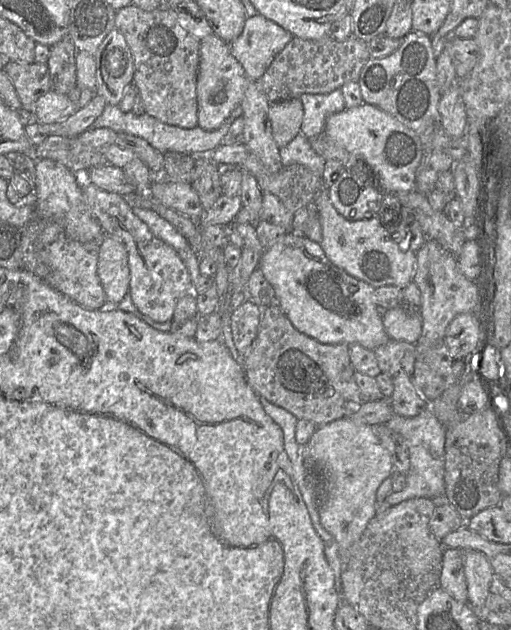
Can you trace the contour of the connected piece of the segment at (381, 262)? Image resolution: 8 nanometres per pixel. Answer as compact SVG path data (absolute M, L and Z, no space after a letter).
M322 184L314 203L321 225L322 235L319 244L334 265L375 288L394 285L404 289L413 281L416 272L416 253L411 250L402 250L377 216L358 221L345 219L332 205L328 190L322 188Z

